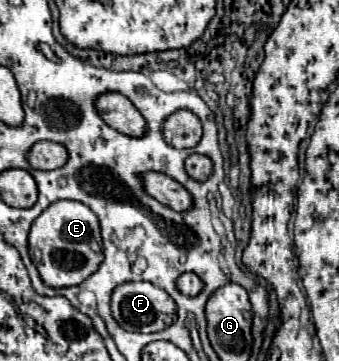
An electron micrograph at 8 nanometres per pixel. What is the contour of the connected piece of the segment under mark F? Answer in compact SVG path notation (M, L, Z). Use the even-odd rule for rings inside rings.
M130 281L130 283L118 285L112 293L110 309L112 309L112 317L116 319L116 323L122 329L138 331L138 333L162 331L168 325L172 325L172 321L176 317L176 305L174 305L172 297L164 289L160 289L148 281Z

